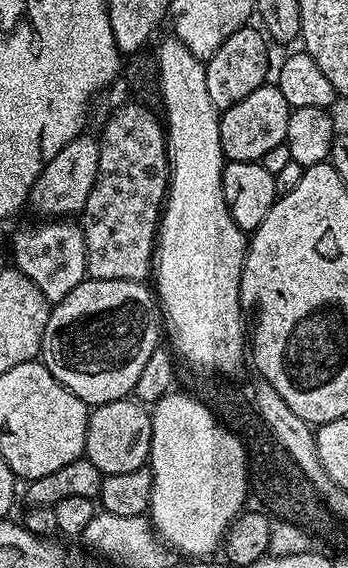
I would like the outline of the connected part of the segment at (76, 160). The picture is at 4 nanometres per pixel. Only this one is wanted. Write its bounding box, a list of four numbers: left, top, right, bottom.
[28,135,100,219]

